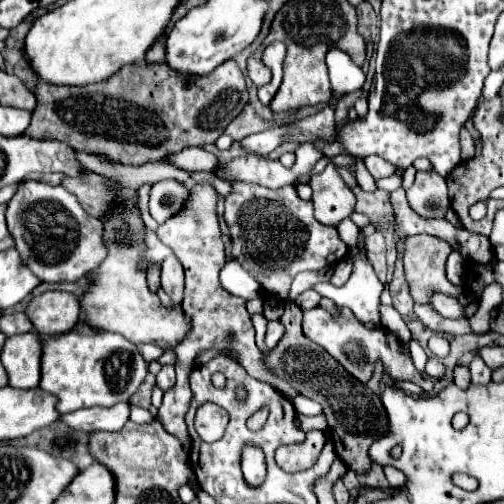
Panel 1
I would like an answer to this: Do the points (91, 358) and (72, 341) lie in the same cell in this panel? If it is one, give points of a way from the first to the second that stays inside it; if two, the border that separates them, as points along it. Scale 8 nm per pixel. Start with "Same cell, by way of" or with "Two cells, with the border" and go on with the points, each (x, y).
Same cell, by way of (81, 343)

